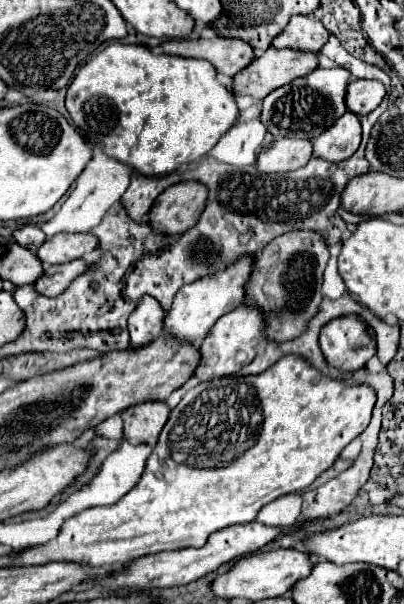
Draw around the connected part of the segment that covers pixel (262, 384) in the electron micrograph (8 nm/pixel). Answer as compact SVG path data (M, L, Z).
M287 354L281 360L277 360L273 366L269 366L265 372L255 374L255 376L223 376L223 378L215 378L215 380L207 380L201 382L197 386L193 386L191 390L187 390L187 394L183 396L183 400L177 404L175 410L171 410L167 424L163 426L159 440L147 460L147 468L139 480L139 484L125 494L125 498L121 498L119 502L115 502L113 506L103 506L103 508L87 508L83 512L79 512L77 516L71 516L65 520L65 524L59 530L59 536L55 540L51 540L49 544L43 546L33 546L33 548L25 548L19 556L17 556L17 566L37 566L37 564L47 564L53 560L67 560L67 562L81 562L81 564L89 564L89 566L119 566L119 564L131 564L135 558L141 556L149 556L149 554L157 554L163 550L181 550L187 546L203 546L207 542L207 536L215 530L221 530L225 526L231 524L245 524L251 522L255 518L255 514L269 502L273 502L279 496L285 494L293 494L293 492L301 492L307 486L313 484L313 480L325 472L329 466L333 466L333 462L337 460L337 456L341 454L341 450L353 440L357 438L369 424L371 420L371 410L375 406L375 390L367 384L345 384L343 380L333 380L323 376L317 368L309 366L309 362L305 362L303 356L297 354Z

